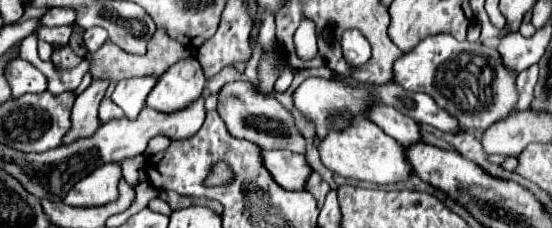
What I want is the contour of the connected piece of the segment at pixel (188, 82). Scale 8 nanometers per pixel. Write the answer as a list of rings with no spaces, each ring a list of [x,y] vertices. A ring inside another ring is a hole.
[[[184,58],[172,64],[150,92],[146,104],[158,112],[172,114],[188,108],[202,96],[204,74],[196,58]]]

